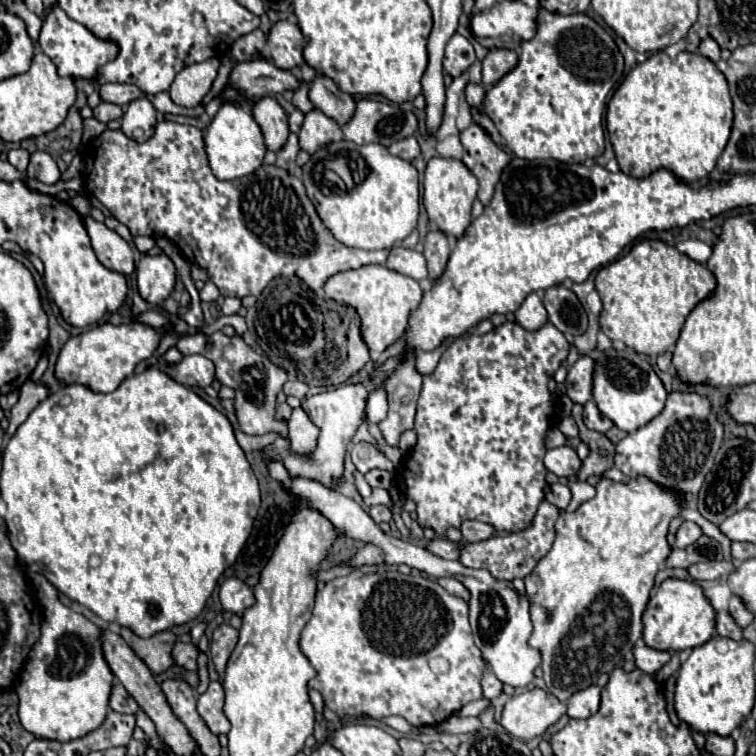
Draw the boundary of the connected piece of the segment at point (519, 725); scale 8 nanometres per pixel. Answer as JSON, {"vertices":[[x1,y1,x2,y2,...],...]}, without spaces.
{"vertices":[[531,689,511,697,501,715,505,731,517,739,533,739,567,711,567,705,543,689]]}

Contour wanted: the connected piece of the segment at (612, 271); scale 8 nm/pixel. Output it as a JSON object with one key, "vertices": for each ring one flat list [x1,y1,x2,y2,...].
{"vertices":[[643,239,627,255,599,269,595,289,603,301,601,331,637,353,661,355,675,345,691,309,713,293,715,277,705,265,689,261,675,247,659,239]]}

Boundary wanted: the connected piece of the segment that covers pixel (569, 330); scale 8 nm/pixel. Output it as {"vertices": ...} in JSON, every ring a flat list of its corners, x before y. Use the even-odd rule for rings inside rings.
{"vertices":[[563,285,547,289,543,295,543,303,549,313,549,321,561,333,577,337,587,331,587,313,571,289]]}

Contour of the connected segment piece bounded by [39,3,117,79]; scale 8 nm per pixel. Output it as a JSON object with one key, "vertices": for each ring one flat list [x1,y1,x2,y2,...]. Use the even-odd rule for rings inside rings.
{"vertices":[[57,3,51,5,51,11,47,13,41,31,39,31,39,47,41,51,55,63,57,73,61,77,85,77,95,79,97,69,117,57,117,45,113,41,97,39,87,27,73,21]]}

